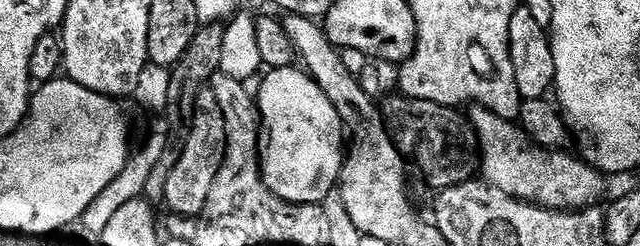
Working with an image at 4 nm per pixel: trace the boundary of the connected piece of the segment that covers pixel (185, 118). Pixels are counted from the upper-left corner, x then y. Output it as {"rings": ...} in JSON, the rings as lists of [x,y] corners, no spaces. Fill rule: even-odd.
{"rings":[[[198,26],[195,37],[187,49],[187,53],[183,53],[181,60],[171,68],[169,88],[167,89],[167,105],[163,112],[163,118],[165,118],[166,125],[169,126],[167,135],[172,141],[166,142],[163,153],[160,155],[158,163],[155,164],[154,171],[151,172],[151,177],[147,177],[147,185],[145,186],[144,194],[144,198],[148,199],[149,202],[154,205],[164,204],[167,177],[171,177],[175,165],[179,165],[179,157],[183,157],[183,143],[187,141],[189,130],[191,129],[191,121],[195,113],[195,97],[199,97],[199,93],[202,89],[210,86],[214,75],[221,71],[224,36],[224,26]]]}

